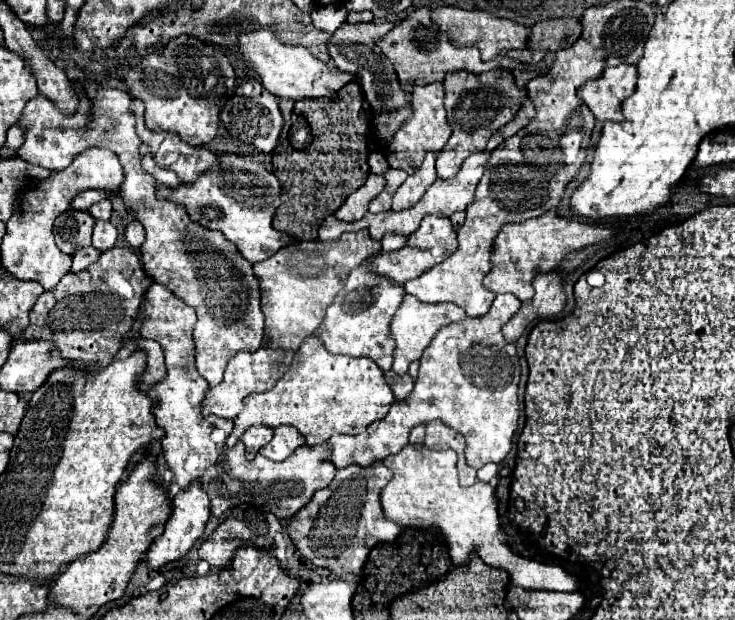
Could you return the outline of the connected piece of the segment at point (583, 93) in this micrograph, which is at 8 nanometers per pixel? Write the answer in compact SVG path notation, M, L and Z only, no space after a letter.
M618 64L606 68L598 78L580 86L580 98L588 104L598 122L622 120L622 100L636 88L636 66Z

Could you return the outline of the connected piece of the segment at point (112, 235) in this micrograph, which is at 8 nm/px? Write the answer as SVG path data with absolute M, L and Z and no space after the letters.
M96 220L94 224L94 236L92 236L92 246L98 248L98 250L110 250L114 244L116 244L116 228L112 222L102 222L102 220Z

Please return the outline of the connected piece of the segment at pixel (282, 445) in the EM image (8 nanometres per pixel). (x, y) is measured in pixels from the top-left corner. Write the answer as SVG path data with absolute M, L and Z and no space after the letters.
M278 426L274 428L274 438L264 448L260 448L260 454L274 462L282 462L298 446L304 446L304 436L294 426Z

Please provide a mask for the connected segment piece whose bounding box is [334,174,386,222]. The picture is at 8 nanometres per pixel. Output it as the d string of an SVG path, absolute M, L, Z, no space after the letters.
M370 174L366 184L362 188L358 188L354 194L350 194L348 200L342 204L342 208L334 216L344 222L360 220L368 212L368 204L382 192L384 184L386 184L386 180L382 176Z

